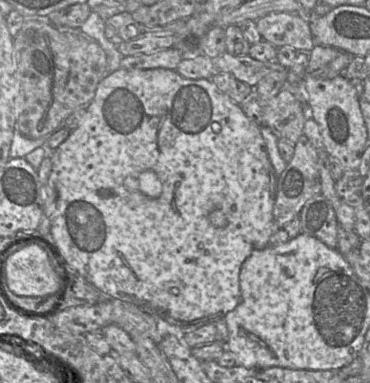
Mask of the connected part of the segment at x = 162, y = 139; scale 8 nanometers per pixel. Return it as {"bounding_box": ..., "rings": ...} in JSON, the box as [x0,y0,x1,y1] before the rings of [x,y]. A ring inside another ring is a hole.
{"bounding_box":[48,68,277,326],"rings":[[[120,68],[113,73],[105,76],[99,83],[93,100],[86,107],[85,115],[77,128],[69,134],[68,138],[55,150],[48,150],[51,157],[52,170],[51,182],[57,192],[56,209],[51,216],[50,238],[55,242],[59,254],[54,258],[60,258],[62,265],[68,269],[74,269],[87,281],[100,289],[107,297],[118,298],[128,301],[145,312],[179,326],[197,326],[205,323],[213,323],[218,319],[223,319],[229,312],[234,310],[240,301],[239,273],[243,262],[256,250],[269,245],[272,231],[273,204],[276,192],[277,175],[269,160],[265,140],[261,134],[260,126],[252,121],[243,112],[240,104],[235,103],[226,94],[221,92],[211,79],[188,79],[182,77],[176,70],[154,68],[154,69],[124,69]]]}

